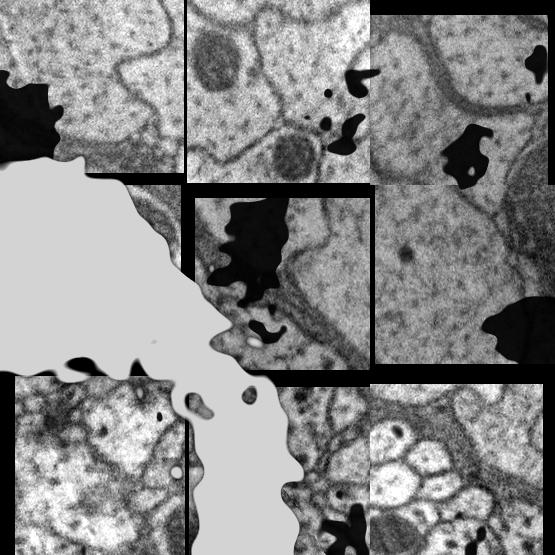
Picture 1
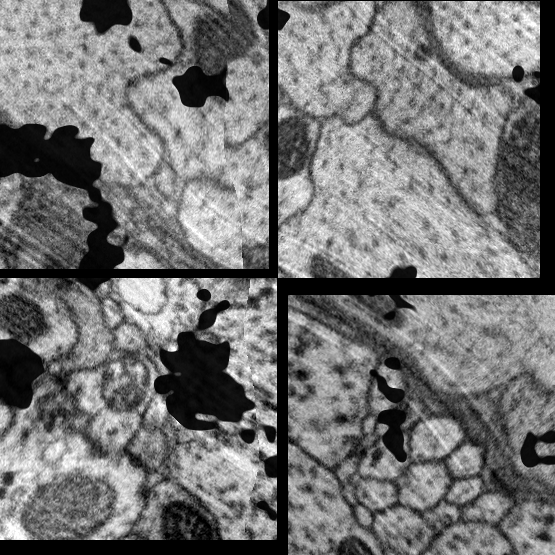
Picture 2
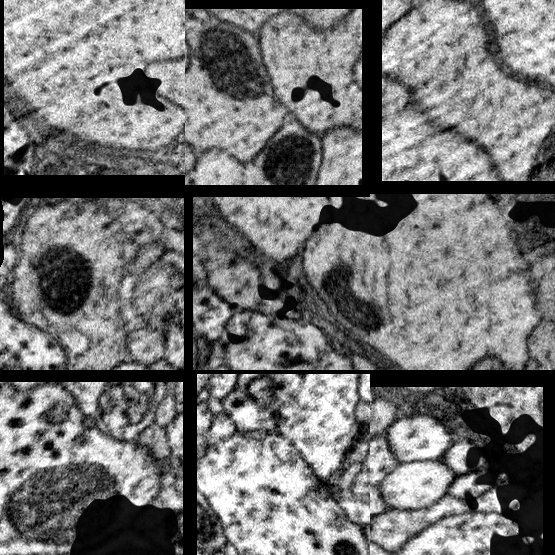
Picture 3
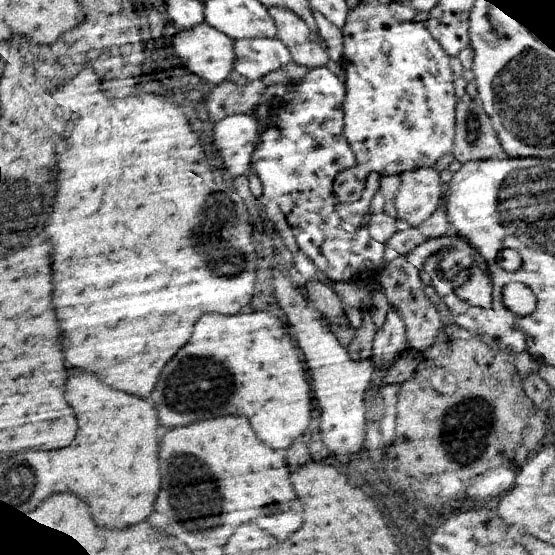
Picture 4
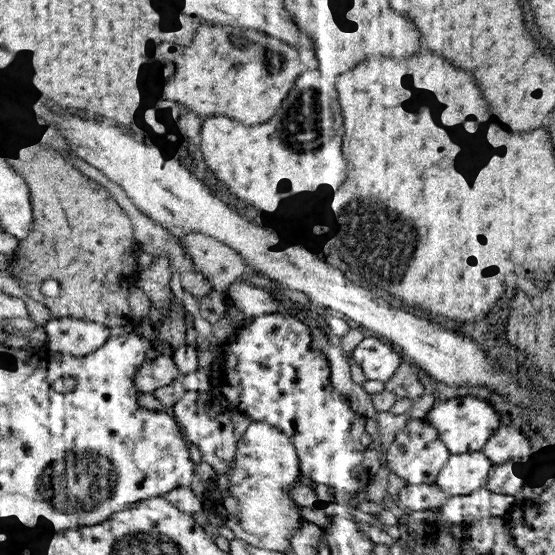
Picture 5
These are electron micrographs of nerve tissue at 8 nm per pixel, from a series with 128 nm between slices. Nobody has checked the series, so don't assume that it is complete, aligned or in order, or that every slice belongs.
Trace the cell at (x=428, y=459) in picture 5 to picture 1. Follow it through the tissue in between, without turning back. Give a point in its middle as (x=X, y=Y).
(x=360, y=462)

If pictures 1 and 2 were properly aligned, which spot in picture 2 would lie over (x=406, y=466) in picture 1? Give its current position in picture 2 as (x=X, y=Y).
(x=432, y=470)

